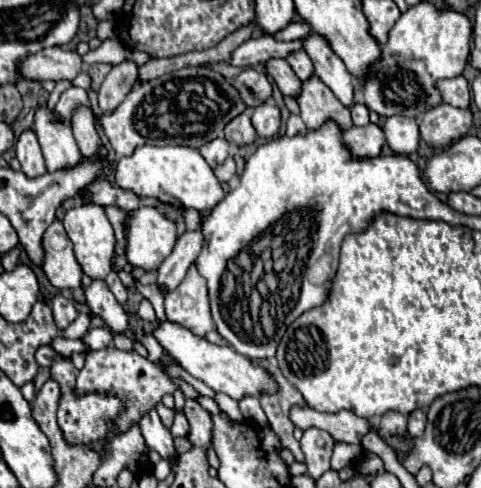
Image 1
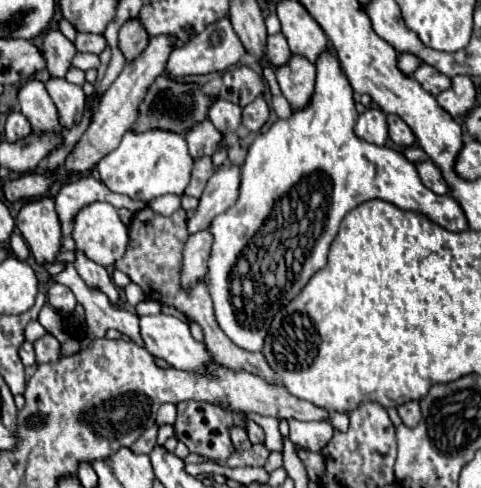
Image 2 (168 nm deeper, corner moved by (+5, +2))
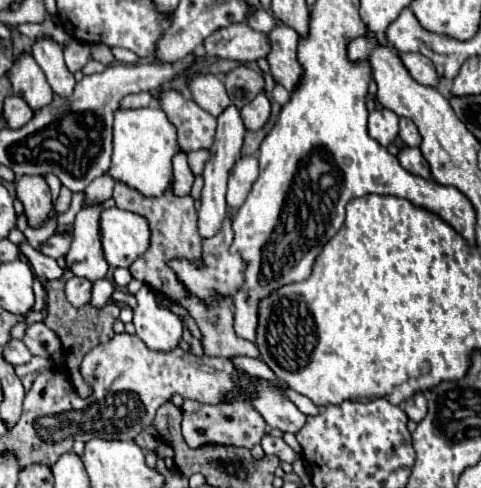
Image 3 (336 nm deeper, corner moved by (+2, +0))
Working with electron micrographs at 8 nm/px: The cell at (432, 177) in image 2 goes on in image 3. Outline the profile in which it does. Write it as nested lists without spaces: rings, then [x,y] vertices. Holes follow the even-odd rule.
[[[409,146],[403,148],[401,154],[399,154],[399,162],[401,162],[401,166],[403,166],[405,170],[409,170],[411,174],[417,174],[417,176],[421,176],[421,178],[425,178],[425,180],[431,178],[429,164],[425,162],[425,158],[423,158],[423,154],[421,154],[419,148],[409,148]]]

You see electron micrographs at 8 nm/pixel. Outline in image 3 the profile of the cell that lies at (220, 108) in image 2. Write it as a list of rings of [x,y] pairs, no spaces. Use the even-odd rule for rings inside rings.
[[[195,74],[191,84],[187,84],[187,88],[191,90],[193,100],[215,118],[221,114],[221,110],[225,110],[225,106],[231,106],[223,82],[213,74],[207,76]]]

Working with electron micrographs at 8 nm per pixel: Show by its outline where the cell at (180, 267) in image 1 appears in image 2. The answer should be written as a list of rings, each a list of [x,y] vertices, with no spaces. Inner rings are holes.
[[[222,166],[218,172],[214,172],[214,176],[206,184],[196,214],[188,220],[188,232],[194,234],[206,228],[214,220],[214,216],[234,206],[234,202],[238,200],[238,188],[240,166]]]

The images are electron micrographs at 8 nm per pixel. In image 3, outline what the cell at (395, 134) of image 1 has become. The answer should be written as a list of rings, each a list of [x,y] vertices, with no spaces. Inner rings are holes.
[[[401,118],[399,122],[399,138],[407,144],[407,146],[419,146],[421,142],[421,136],[415,128],[415,124],[409,120],[409,118]]]

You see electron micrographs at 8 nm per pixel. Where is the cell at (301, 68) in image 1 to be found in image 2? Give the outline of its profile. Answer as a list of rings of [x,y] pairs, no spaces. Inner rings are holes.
[[[274,34],[266,38],[266,52],[264,52],[264,62],[272,64],[272,66],[282,66],[286,64],[286,60],[290,58],[290,48],[288,42],[282,34]]]

